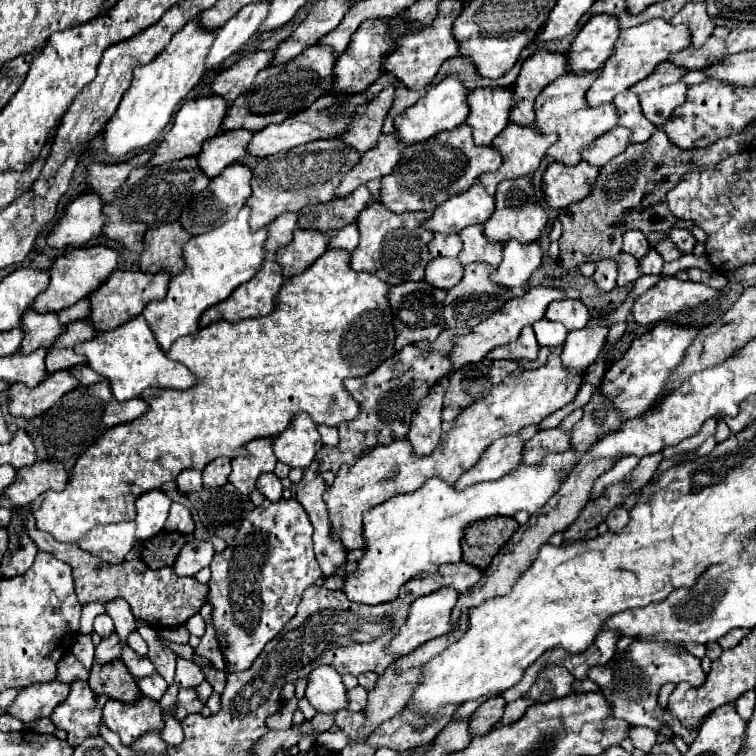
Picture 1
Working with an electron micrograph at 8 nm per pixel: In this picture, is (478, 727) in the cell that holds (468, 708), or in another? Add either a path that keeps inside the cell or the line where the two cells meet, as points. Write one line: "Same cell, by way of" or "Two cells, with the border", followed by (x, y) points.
Two cells, with the border (468, 720), (479, 705), (482, 705), (491, 698)

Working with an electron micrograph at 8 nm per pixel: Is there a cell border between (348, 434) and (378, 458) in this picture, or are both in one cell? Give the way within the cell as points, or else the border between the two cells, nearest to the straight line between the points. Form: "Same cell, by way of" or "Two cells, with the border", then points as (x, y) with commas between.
Two cells, with the border (329, 489), (343, 465), (354, 464), (357, 459), (360, 459), (366, 452), (370, 452), (376, 446), (390, 445), (393, 441), (407, 438)

